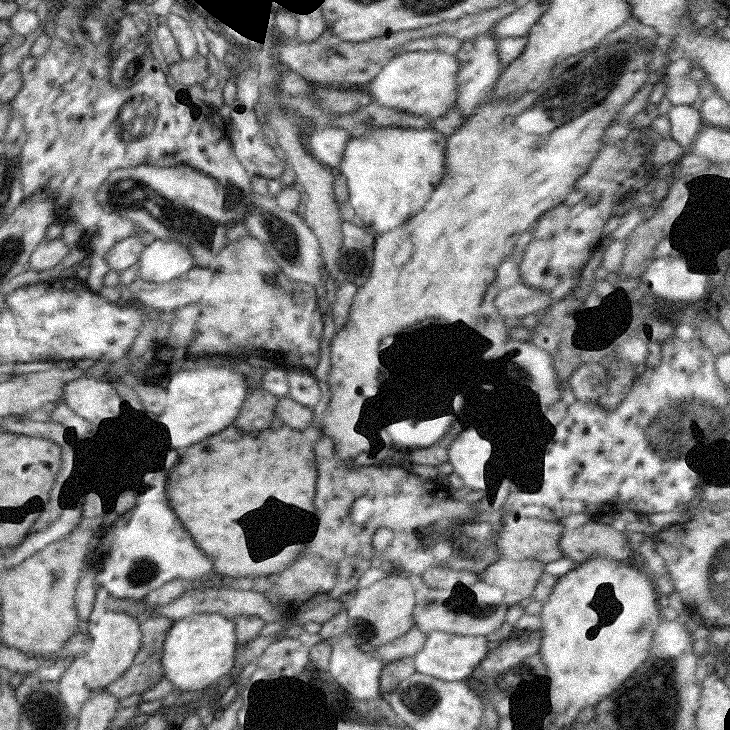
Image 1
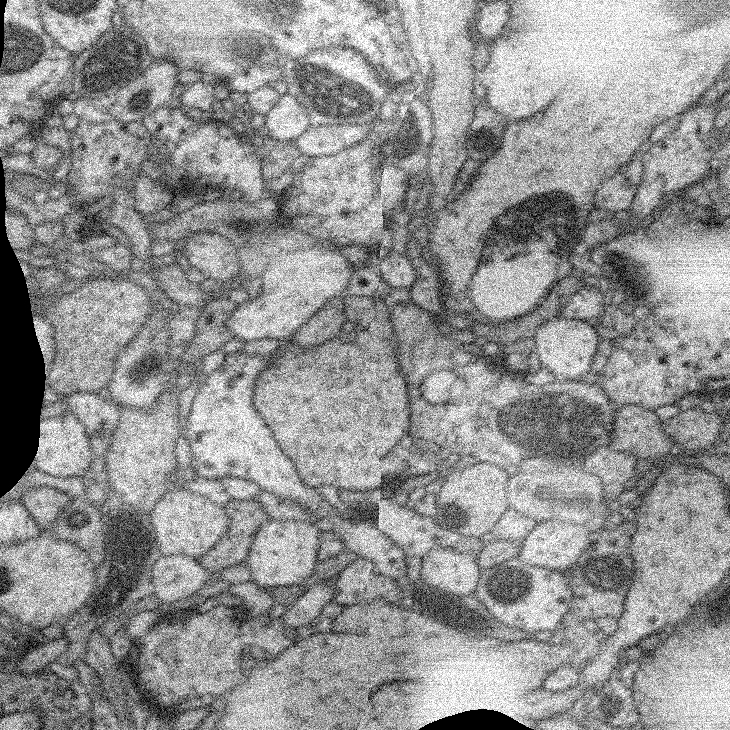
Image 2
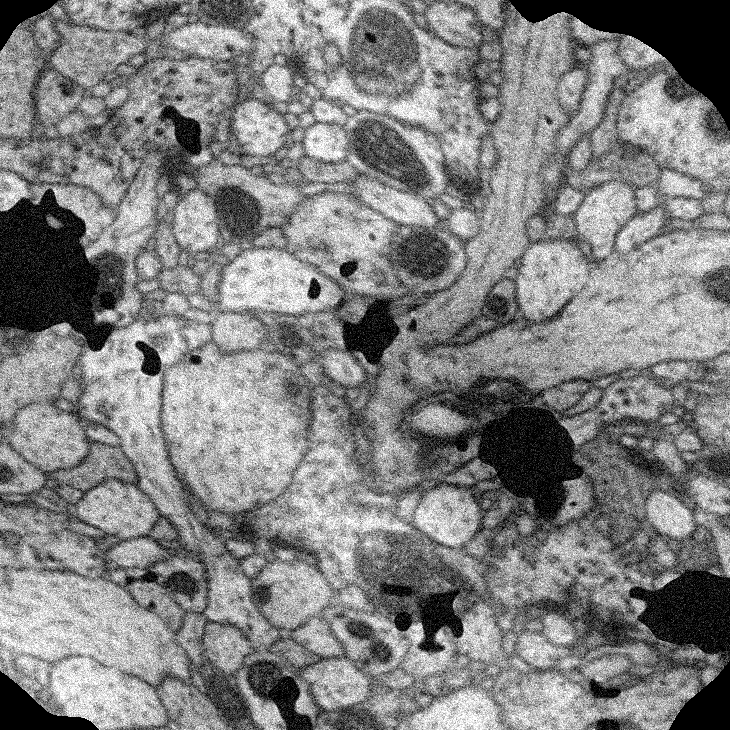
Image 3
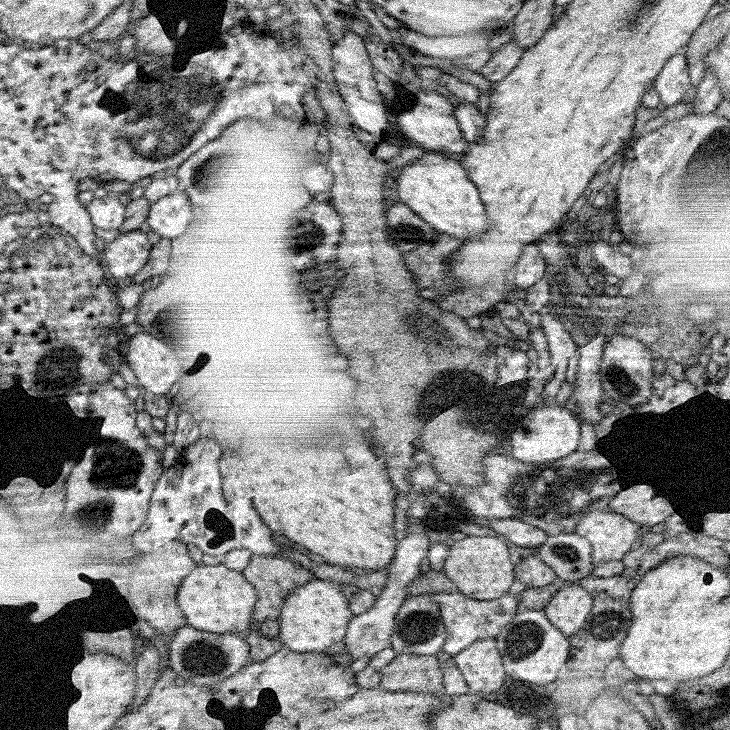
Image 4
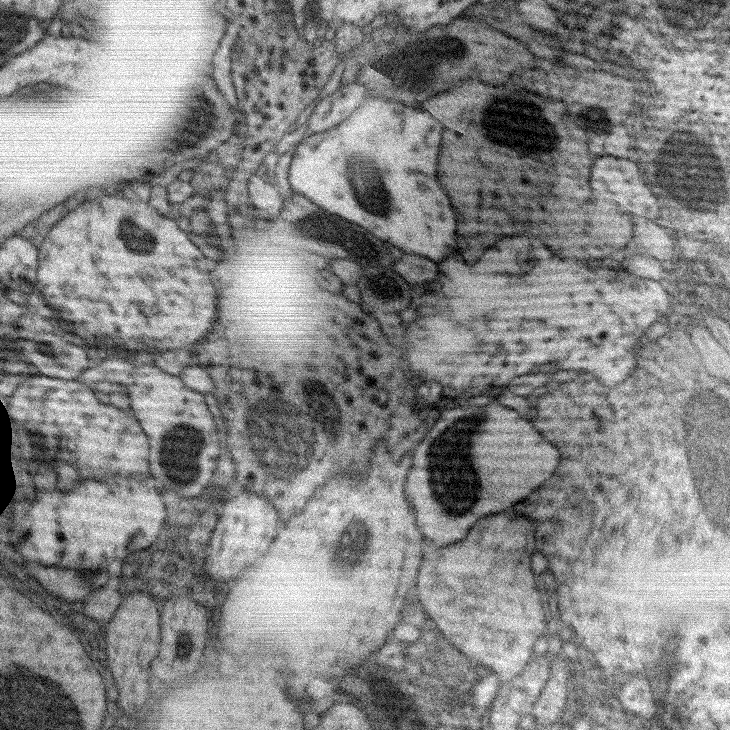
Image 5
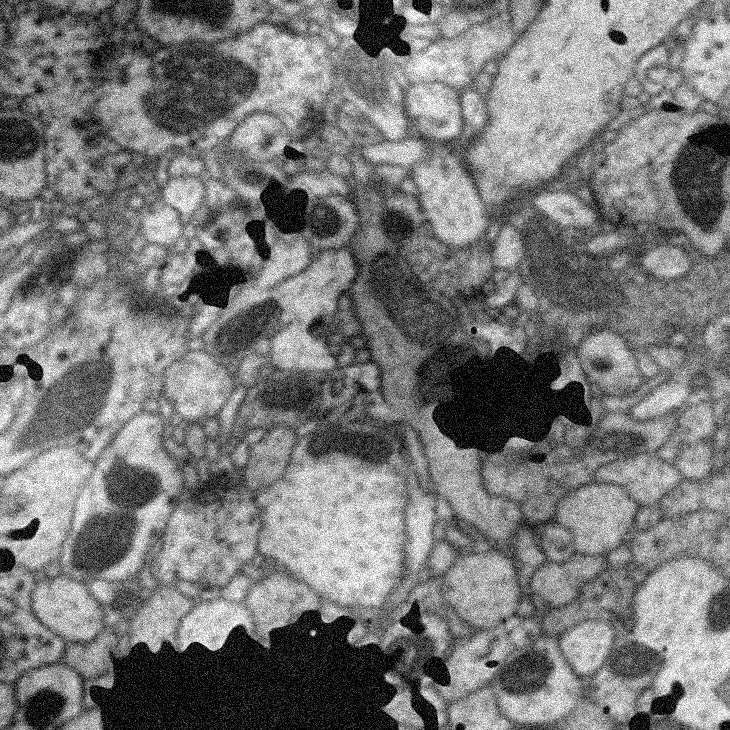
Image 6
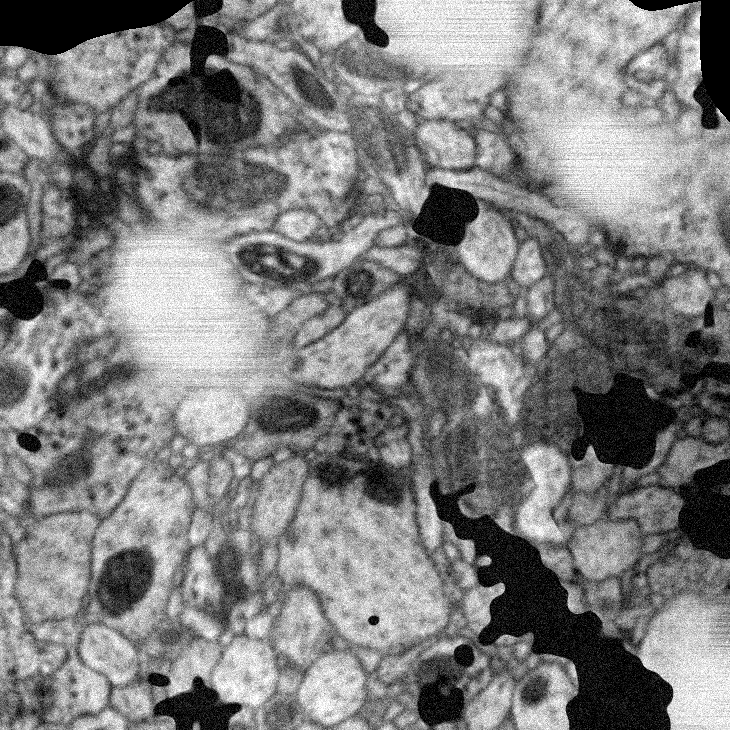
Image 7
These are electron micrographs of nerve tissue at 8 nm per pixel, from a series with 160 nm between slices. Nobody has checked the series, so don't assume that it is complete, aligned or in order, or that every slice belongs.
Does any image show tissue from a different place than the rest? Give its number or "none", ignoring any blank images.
5

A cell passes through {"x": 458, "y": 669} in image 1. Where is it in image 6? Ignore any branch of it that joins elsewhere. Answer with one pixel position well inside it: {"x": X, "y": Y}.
{"x": 586, "y": 649}

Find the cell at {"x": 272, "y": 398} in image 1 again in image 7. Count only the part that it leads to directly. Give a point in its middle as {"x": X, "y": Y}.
{"x": 279, "y": 493}

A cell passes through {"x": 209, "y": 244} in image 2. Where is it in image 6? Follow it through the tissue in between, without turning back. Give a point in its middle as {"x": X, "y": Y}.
{"x": 199, "y": 388}

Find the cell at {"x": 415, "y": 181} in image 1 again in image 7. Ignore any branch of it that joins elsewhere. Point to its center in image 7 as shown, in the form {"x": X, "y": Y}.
{"x": 486, "y": 238}

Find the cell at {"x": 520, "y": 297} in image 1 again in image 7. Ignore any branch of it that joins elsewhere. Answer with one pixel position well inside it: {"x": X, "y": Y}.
{"x": 530, "y": 264}

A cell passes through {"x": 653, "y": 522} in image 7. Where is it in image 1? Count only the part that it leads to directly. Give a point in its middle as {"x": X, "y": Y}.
{"x": 524, "y": 538}

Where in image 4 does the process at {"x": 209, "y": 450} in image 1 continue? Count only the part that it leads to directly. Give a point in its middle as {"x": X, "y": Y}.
{"x": 322, "y": 491}

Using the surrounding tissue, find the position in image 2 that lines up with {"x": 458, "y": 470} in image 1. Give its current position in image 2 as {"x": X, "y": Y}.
{"x": 538, "y": 351}

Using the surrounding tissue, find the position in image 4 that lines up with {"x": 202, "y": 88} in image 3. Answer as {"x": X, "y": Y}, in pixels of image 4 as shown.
{"x": 49, "y": 259}

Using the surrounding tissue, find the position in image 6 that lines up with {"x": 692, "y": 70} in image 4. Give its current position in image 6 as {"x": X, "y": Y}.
{"x": 677, "y": 62}

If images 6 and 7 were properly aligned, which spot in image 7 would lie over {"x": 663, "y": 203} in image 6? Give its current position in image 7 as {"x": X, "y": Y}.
{"x": 681, "y": 224}

